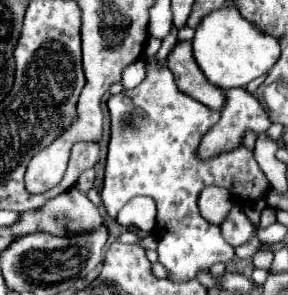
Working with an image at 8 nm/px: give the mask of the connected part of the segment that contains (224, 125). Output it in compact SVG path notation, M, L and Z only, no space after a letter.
M231 89L231 91L227 91L227 103L221 111L221 119L201 139L199 149L197 149L197 157L205 161L205 159L211 159L219 153L229 153L231 149L237 149L239 145L243 145L243 137L245 137L247 131L253 131L255 135L259 135L259 133L267 131L269 125L271 125L271 121L269 121L263 105L259 103L259 99L255 95L247 93L245 89Z

